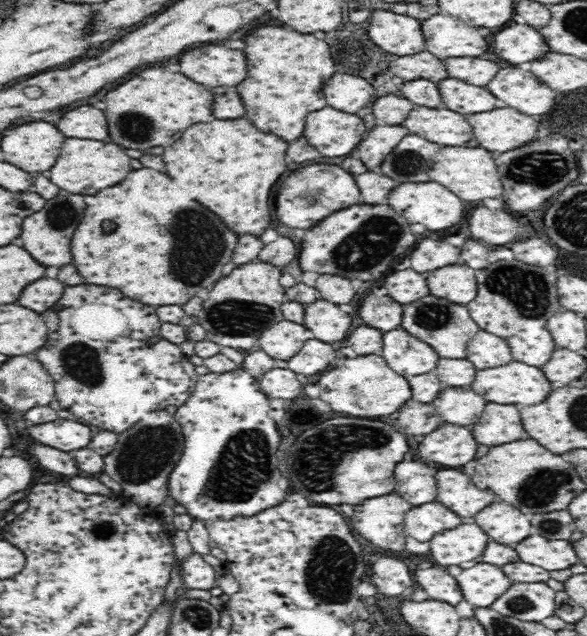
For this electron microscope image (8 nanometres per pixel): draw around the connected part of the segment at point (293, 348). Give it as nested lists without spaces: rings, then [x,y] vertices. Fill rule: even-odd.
[[[284,319],[260,335],[258,350],[264,351],[276,360],[289,361],[300,352],[303,344],[312,338],[314,335],[306,330],[303,324],[299,325]]]

